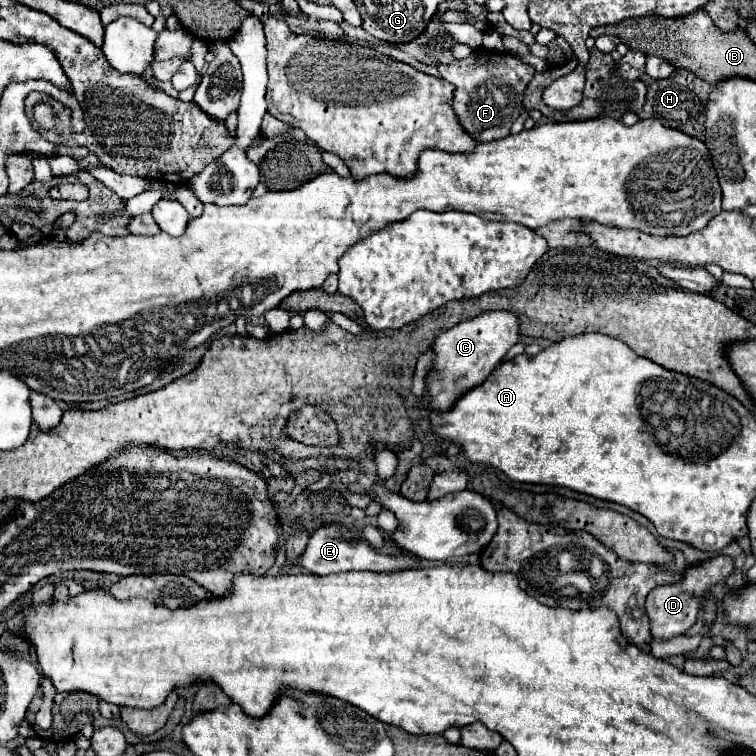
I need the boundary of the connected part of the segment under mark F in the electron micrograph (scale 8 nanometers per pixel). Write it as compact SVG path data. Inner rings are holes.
M485 49L475 53L473 57L453 61L451 65L439 65L439 73L443 79L455 85L455 99L453 109L463 125L463 129L475 137L477 141L495 141L503 139L511 131L511 123L521 113L521 99L527 83L535 75L535 67L523 63L513 53L497 53Z

